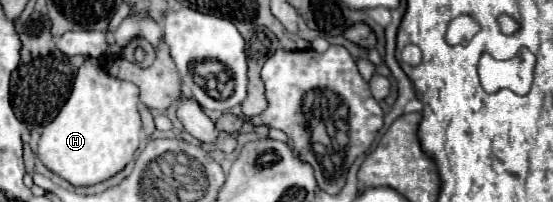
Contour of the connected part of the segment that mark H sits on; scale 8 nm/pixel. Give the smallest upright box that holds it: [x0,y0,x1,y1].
[39,59,141,185]

